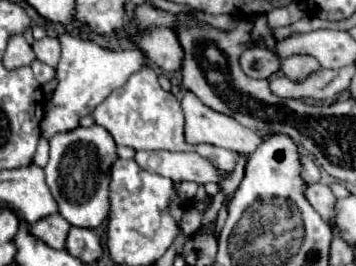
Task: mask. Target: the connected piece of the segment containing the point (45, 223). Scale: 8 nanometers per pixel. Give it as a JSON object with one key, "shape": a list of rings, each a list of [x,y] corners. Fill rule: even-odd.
{"shape":[[[58,213],[48,215],[48,217],[28,225],[30,235],[34,235],[40,241],[44,241],[52,249],[64,249],[66,247],[68,229],[70,229],[70,223]]]}

